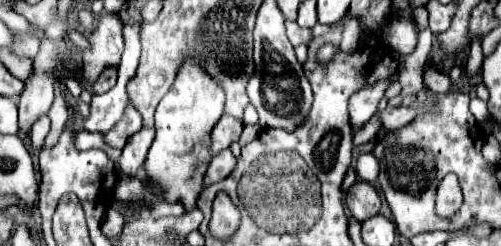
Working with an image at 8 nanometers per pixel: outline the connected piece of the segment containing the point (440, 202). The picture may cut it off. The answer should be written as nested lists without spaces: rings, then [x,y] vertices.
[[[447,175],[437,189],[437,213],[439,215],[451,215],[455,209],[461,207],[461,189],[455,175]]]

